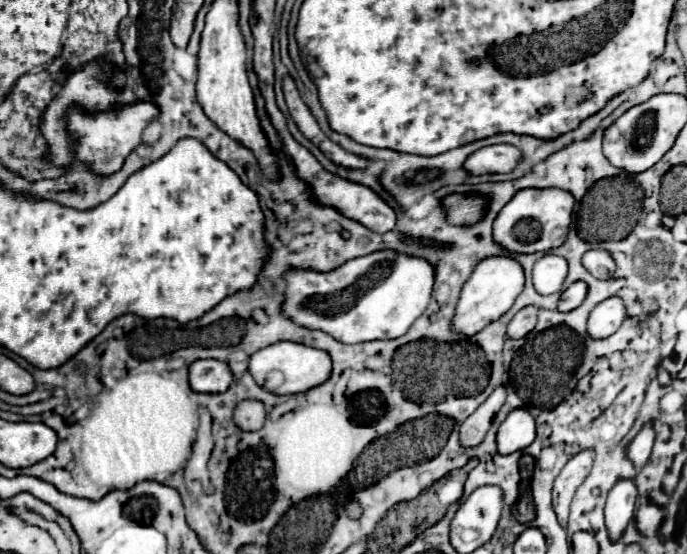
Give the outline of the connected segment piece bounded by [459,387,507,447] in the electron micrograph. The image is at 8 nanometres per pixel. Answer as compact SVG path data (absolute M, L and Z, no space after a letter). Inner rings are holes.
M497 387L487 397L487 401L481 403L477 407L477 411L465 419L465 423L459 429L459 443L463 447L477 447L485 439L485 435L487 435L487 431L491 427L493 417L497 415L501 405L505 403L505 397L507 397L505 387Z

